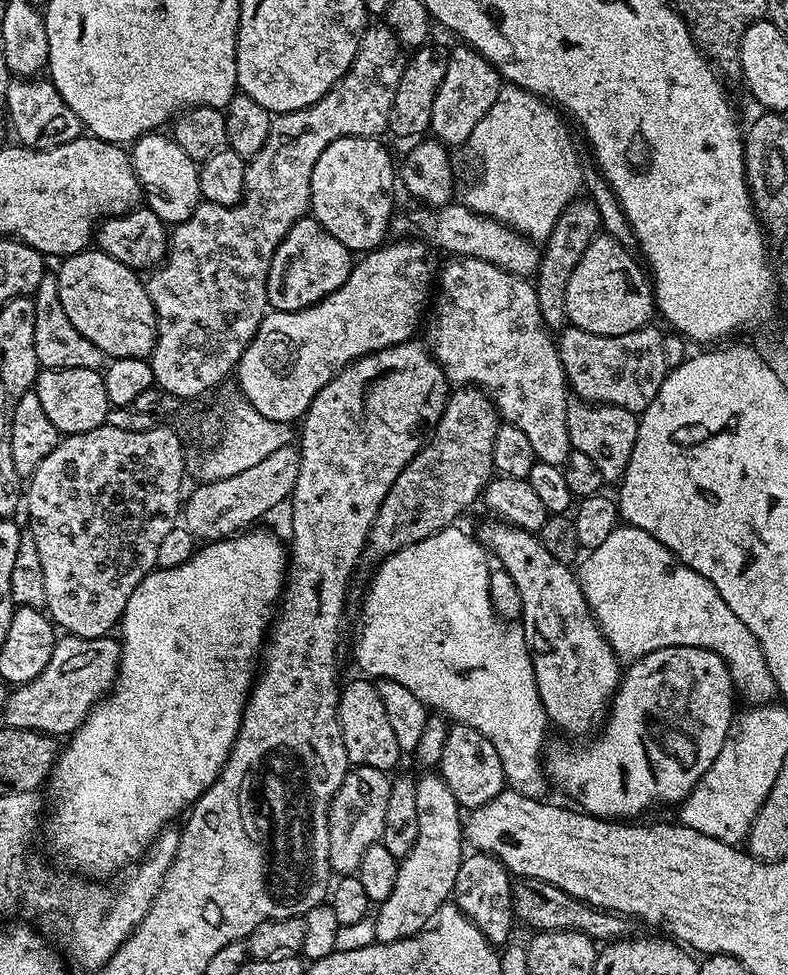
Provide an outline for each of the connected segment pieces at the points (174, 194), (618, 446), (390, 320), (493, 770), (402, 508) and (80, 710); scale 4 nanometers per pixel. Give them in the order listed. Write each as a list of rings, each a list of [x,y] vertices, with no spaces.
[[[159,131],[149,132],[147,136],[142,136],[135,141],[131,145],[130,155],[134,174],[140,183],[142,200],[147,209],[156,214],[168,226],[186,222],[186,218],[190,218],[190,214],[194,214],[197,204],[201,203],[202,200],[199,190],[200,169],[197,161],[192,160],[190,154],[186,154],[186,150],[182,150],[182,146],[178,146],[171,135],[161,134]]]
[[[572,402],[568,406],[568,437],[572,448],[590,458],[604,482],[619,482],[624,477],[630,454],[638,434],[637,413],[619,408],[616,404]]]
[[[413,239],[401,244],[388,242],[367,253],[361,264],[353,263],[352,273],[342,287],[317,304],[297,312],[272,310],[265,315],[234,369],[234,380],[240,383],[239,395],[262,418],[276,426],[299,421],[318,390],[349,364],[378,350],[405,344],[417,335],[416,327],[421,327],[438,264],[432,261],[428,244]]]
[[[453,723],[448,730],[445,749],[438,765],[438,774],[450,786],[457,804],[461,809],[471,810],[486,806],[490,798],[505,791],[506,781],[502,758],[498,758],[498,750],[494,750],[490,738],[482,738],[478,730],[465,724]]]
[[[460,386],[444,401],[444,409],[434,425],[420,452],[394,478],[394,486],[382,498],[382,506],[368,531],[368,542],[364,546],[363,559],[379,562],[392,556],[411,544],[422,542],[428,536],[438,534],[444,528],[453,527],[456,520],[472,503],[481,499],[482,493],[493,479],[494,438],[498,427],[498,413],[495,404],[488,398],[487,391],[475,386]]]
[[[63,635],[37,678],[17,685],[6,700],[3,723],[14,729],[32,729],[57,738],[75,732],[93,706],[111,691],[120,662],[119,641],[112,636],[86,639]]]

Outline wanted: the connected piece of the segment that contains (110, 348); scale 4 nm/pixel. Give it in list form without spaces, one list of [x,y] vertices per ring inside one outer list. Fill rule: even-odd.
[[[85,250],[63,257],[59,264],[60,272],[55,273],[58,294],[62,298],[62,310],[66,310],[66,318],[74,322],[74,330],[90,338],[90,342],[94,342],[94,346],[98,346],[98,350],[102,350],[105,357],[117,360],[151,357],[152,348],[156,344],[156,311],[145,281],[139,280],[136,277],[139,275],[133,269],[99,250]]]

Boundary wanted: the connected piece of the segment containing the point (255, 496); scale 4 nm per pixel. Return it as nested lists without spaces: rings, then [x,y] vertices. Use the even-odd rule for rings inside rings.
[[[291,443],[274,450],[274,454],[262,458],[262,462],[250,466],[250,470],[242,470],[242,474],[234,474],[230,478],[215,480],[209,484],[197,483],[192,493],[187,493],[182,504],[182,524],[189,528],[200,542],[227,540],[241,530],[247,529],[259,516],[267,514],[271,508],[291,497],[294,486],[298,482],[300,469],[299,447]]]

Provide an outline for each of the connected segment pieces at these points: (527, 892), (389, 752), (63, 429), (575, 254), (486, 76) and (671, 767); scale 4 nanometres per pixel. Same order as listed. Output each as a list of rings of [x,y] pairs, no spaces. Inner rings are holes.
[[[528,877],[513,885],[512,911],[519,923],[524,922],[536,932],[581,932],[591,937],[593,941],[604,944],[623,939],[631,933],[629,932],[631,921],[627,917],[595,908],[583,900],[566,894],[560,887]]]
[[[368,678],[359,679],[345,683],[340,690],[340,729],[349,765],[391,773],[392,767],[402,759],[398,738],[394,738],[394,729],[390,727],[390,718],[386,718],[386,706],[382,706],[376,684]]]
[[[45,368],[36,373],[34,391],[46,418],[64,435],[73,436],[100,428],[109,419],[107,388],[104,376],[95,368]]]
[[[588,200],[582,201],[572,201],[559,215],[554,230],[551,231],[543,245],[538,269],[534,274],[534,287],[538,298],[539,313],[542,314],[544,324],[552,332],[559,331],[565,327],[567,321],[565,294],[570,274],[573,273],[574,266],[581,260],[586,246],[599,233],[602,226],[600,216],[593,203]]]
[[[459,47],[446,56],[444,77],[438,86],[438,94],[432,100],[430,132],[445,146],[467,145],[474,126],[478,126],[482,114],[494,106],[502,87],[500,73],[490,61],[479,56],[472,48]]]
[[[694,646],[654,650],[623,669],[606,719],[591,739],[587,742],[547,745],[542,760],[547,779],[555,787],[557,784],[570,799],[577,800],[572,802],[589,816],[613,822],[640,818],[636,816],[655,804],[679,805],[691,794],[702,774],[710,770],[714,758],[718,758],[718,750],[722,750],[722,742],[726,742],[726,734],[734,719],[732,700],[734,681],[728,663],[716,652]]]

